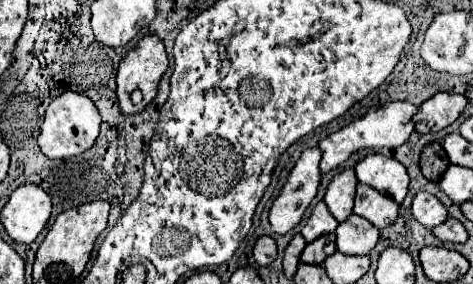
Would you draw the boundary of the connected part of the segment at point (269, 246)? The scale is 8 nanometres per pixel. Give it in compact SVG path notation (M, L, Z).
M264 235L264 237L260 237L260 239L256 241L252 253L254 253L256 263L266 267L266 265L270 265L270 263L276 259L276 241L274 241L272 237Z

